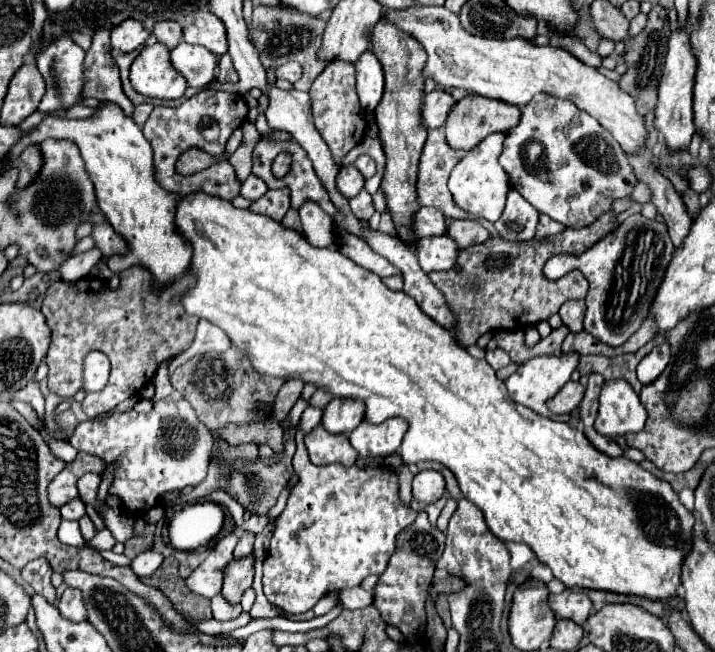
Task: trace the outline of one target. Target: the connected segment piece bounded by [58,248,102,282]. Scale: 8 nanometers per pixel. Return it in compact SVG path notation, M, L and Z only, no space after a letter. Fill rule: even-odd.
M92 248L88 252L82 252L82 254L76 254L72 258L68 258L62 266L60 266L60 276L62 280L66 282L76 282L76 280L82 280L88 276L88 272L102 260L102 254L98 248Z

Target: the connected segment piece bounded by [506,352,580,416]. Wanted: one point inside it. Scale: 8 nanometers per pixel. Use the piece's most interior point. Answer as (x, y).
(532, 384)

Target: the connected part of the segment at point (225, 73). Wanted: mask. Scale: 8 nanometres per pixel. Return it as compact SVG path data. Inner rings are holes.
M224 54L222 58L220 58L220 64L218 64L218 76L216 76L216 80L218 82L234 82L234 80L238 80L238 76L236 76L236 70L234 70L234 66L232 66L232 60L230 60L230 56L228 54Z

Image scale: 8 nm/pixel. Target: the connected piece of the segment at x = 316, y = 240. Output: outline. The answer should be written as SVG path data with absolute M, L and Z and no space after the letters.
M304 204L300 208L300 220L302 220L302 230L304 238L316 246L316 248L326 248L336 244L334 228L332 228L332 216L328 216L318 204Z

